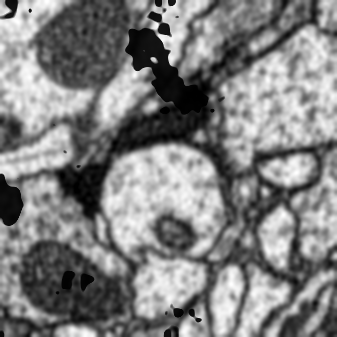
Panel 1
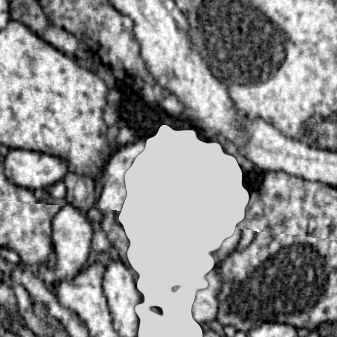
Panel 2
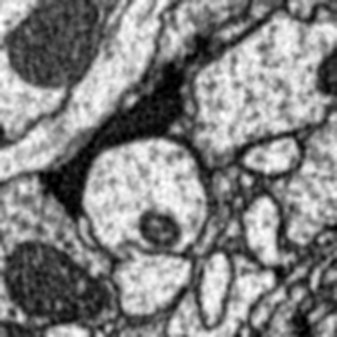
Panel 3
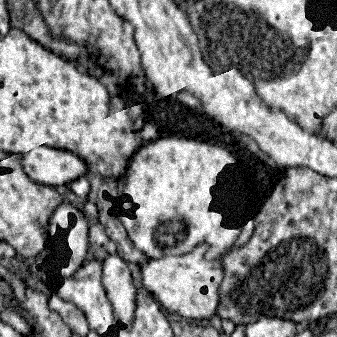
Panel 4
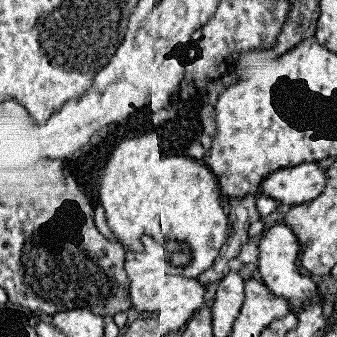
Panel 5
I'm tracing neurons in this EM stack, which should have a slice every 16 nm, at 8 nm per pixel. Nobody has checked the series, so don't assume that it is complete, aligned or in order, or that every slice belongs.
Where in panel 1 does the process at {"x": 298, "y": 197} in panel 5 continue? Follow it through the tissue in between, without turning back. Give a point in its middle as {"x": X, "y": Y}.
{"x": 290, "y": 172}

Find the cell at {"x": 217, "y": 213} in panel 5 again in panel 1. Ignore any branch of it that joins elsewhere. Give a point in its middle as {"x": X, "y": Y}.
{"x": 166, "y": 196}

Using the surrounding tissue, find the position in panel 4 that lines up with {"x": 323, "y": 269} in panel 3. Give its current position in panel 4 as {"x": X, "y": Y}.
{"x": 10, "y": 281}

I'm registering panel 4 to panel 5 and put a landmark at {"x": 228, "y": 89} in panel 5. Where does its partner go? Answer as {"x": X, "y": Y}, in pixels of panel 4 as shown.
{"x": 96, "y": 81}

